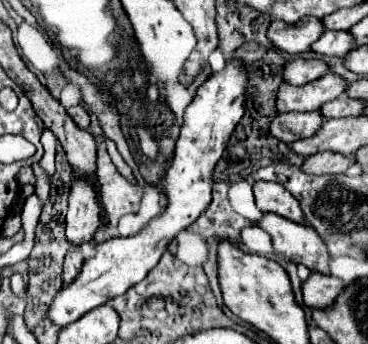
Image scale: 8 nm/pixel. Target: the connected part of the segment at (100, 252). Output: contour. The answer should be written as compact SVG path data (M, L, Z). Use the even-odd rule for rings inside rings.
M228 62L222 72L212 74L198 88L192 104L184 112L184 124L180 128L174 158L164 174L164 194L168 198L168 206L160 212L158 218L152 218L148 224L144 224L138 234L128 238L110 238L96 246L94 258L84 262L80 276L56 294L48 310L48 318L54 324L66 326L144 280L146 274L158 264L160 256L166 252L176 234L196 222L198 216L208 208L212 200L214 166L228 146L234 126L244 114L242 104L246 82L248 80L244 76L244 68L240 68L240 64L236 62Z

